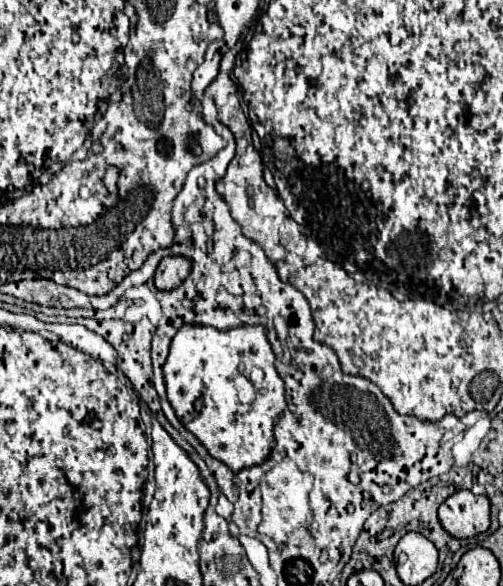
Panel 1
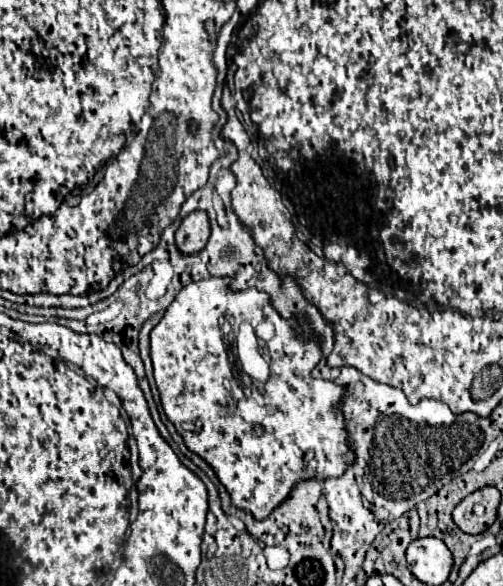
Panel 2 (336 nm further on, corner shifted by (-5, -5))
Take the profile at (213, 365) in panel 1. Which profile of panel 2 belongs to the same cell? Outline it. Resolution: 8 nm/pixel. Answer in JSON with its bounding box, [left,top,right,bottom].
[149,277,355,519]

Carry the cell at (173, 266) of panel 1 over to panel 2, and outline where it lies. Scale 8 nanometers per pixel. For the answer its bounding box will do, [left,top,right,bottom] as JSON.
[175,211,209,253]

